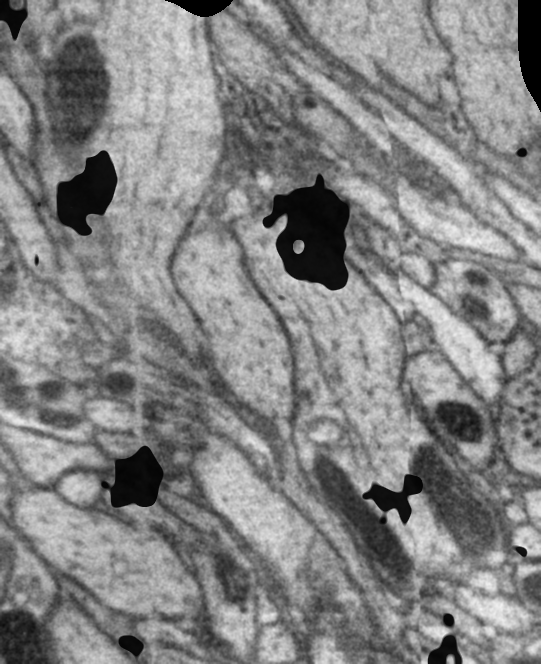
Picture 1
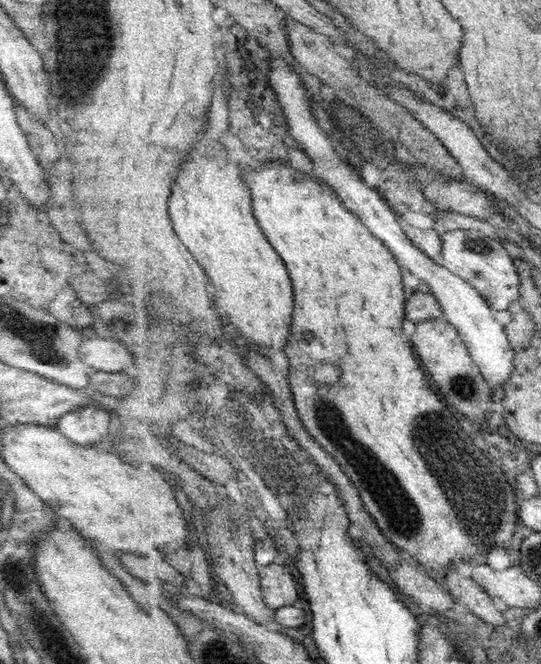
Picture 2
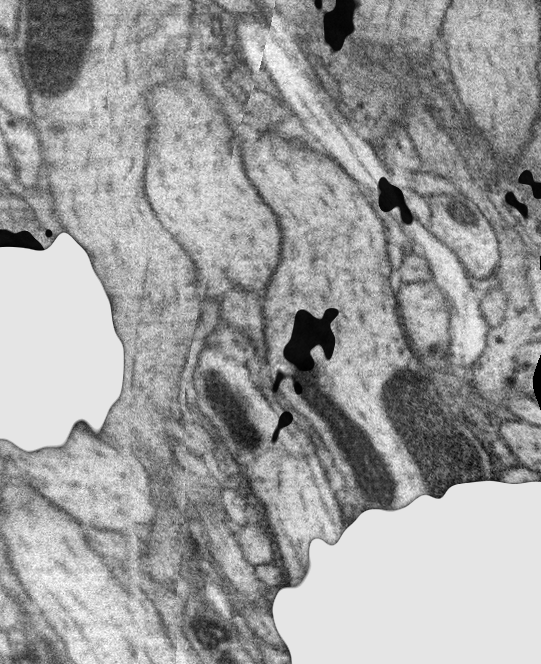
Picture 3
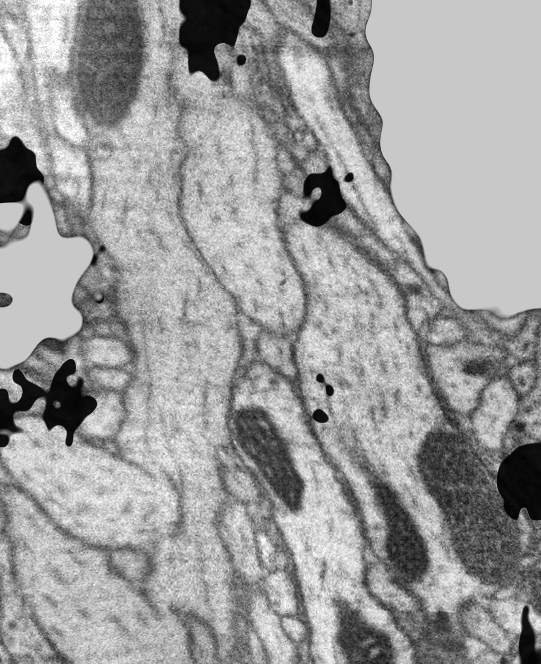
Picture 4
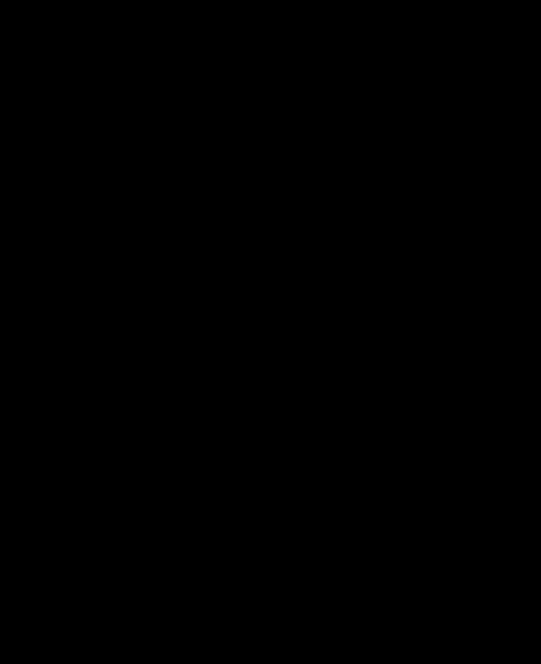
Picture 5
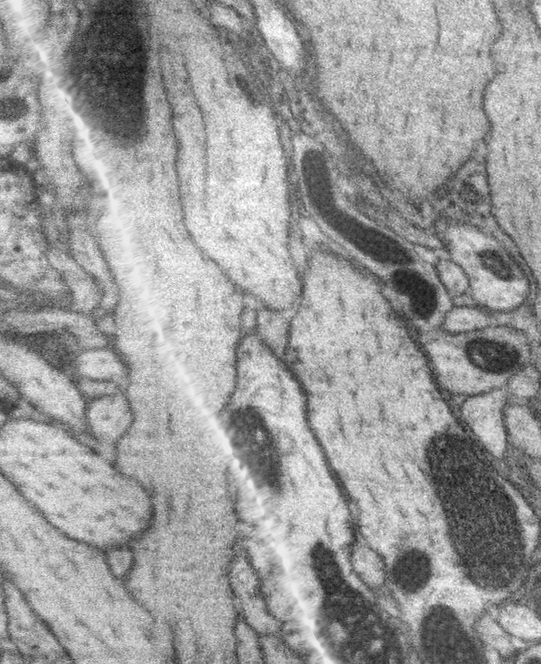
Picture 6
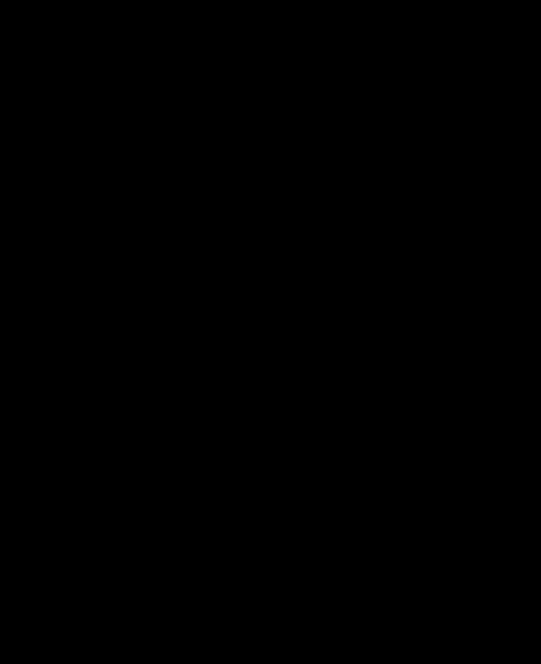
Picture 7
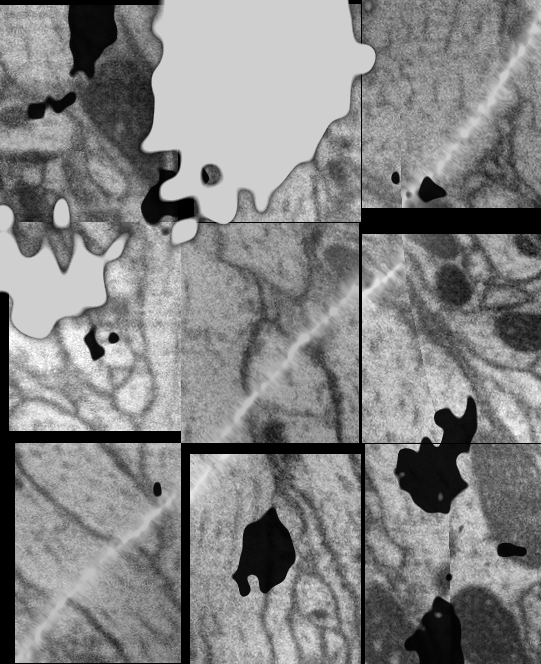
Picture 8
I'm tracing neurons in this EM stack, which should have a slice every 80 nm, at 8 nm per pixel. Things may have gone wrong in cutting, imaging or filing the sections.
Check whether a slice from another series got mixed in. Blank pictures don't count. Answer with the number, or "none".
none

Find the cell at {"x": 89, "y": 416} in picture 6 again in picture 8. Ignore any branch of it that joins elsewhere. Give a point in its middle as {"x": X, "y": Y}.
{"x": 131, "y": 397}

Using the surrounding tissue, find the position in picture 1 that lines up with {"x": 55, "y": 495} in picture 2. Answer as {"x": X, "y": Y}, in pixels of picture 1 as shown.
{"x": 53, "y": 554}

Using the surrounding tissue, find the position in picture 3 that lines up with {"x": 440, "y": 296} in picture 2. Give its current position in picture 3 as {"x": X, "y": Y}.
{"x": 426, "y": 261}

